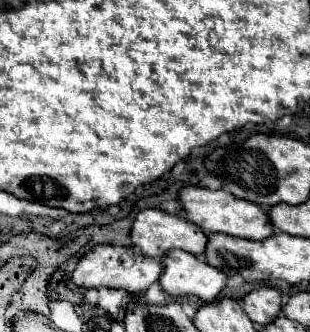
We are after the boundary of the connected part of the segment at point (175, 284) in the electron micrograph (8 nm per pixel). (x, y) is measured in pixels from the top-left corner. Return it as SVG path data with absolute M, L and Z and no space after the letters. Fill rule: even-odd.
M173 249L163 257L163 275L159 285L173 297L195 295L213 303L225 289L227 275L203 261L203 257Z

